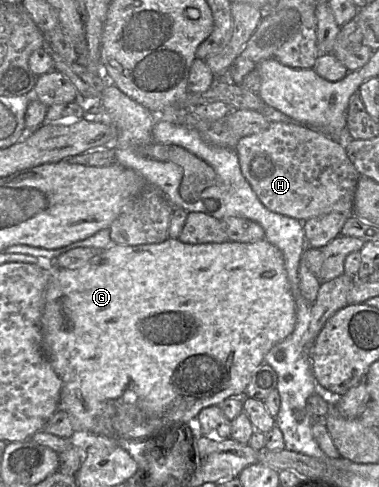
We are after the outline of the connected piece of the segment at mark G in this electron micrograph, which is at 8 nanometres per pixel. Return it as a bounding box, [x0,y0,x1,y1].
[41,237,296,440]

